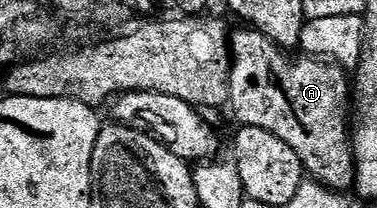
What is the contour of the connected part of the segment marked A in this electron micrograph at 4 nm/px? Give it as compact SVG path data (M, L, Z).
M250 28L239 29L243 30L234 31L234 33L231 34L231 83L229 84L229 96L231 97L229 110L235 113L236 123L238 123L239 126L265 128L265 132L273 132L273 136L277 136L277 140L285 140L285 144L289 144L289 148L293 148L293 152L297 152L304 171L306 171L314 181L336 192L350 191L355 184L355 156L351 149L351 135L349 133L349 103L353 98L353 86L349 81L348 71L338 64L332 64L327 60L320 60L315 56L291 58L295 56L280 50L278 46L274 46L260 30L252 30Z

